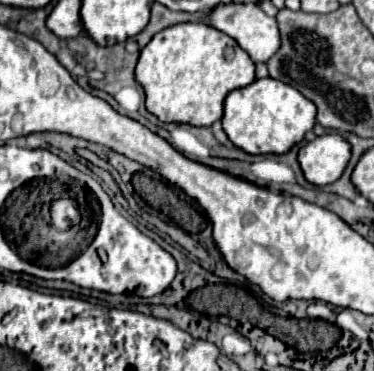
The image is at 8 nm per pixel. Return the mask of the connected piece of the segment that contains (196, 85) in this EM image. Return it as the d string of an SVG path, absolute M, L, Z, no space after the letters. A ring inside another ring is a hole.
M182 22L164 28L148 42L136 64L136 80L144 88L146 108L162 122L212 126L222 118L224 96L254 82L254 62L226 34L206 22ZM226 52L232 52L228 56Z

